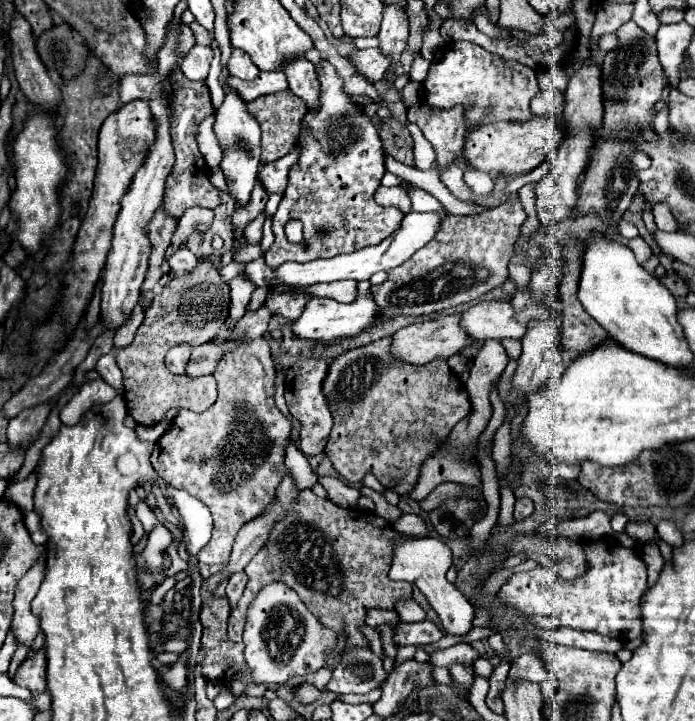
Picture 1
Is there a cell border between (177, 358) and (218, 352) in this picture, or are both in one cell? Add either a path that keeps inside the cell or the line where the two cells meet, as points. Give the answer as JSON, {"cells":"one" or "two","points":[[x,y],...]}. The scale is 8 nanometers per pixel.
{"cells":"two","points":[[184,374],[184,369],[186,368],[188,357],[191,355],[192,352],[192,347]]}

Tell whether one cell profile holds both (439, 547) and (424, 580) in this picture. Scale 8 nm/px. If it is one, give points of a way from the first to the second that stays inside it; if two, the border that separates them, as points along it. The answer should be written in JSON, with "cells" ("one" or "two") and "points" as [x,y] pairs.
{"cells":"one","points":[[424,575]]}

